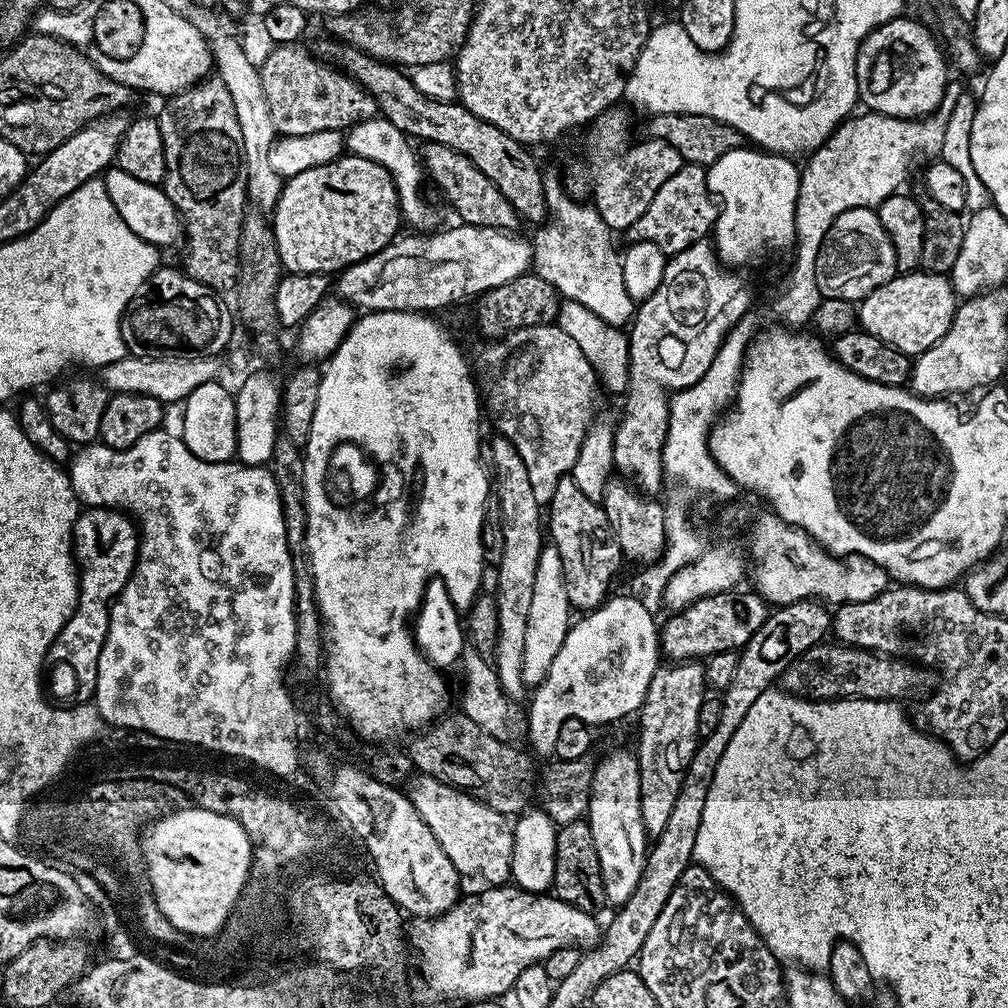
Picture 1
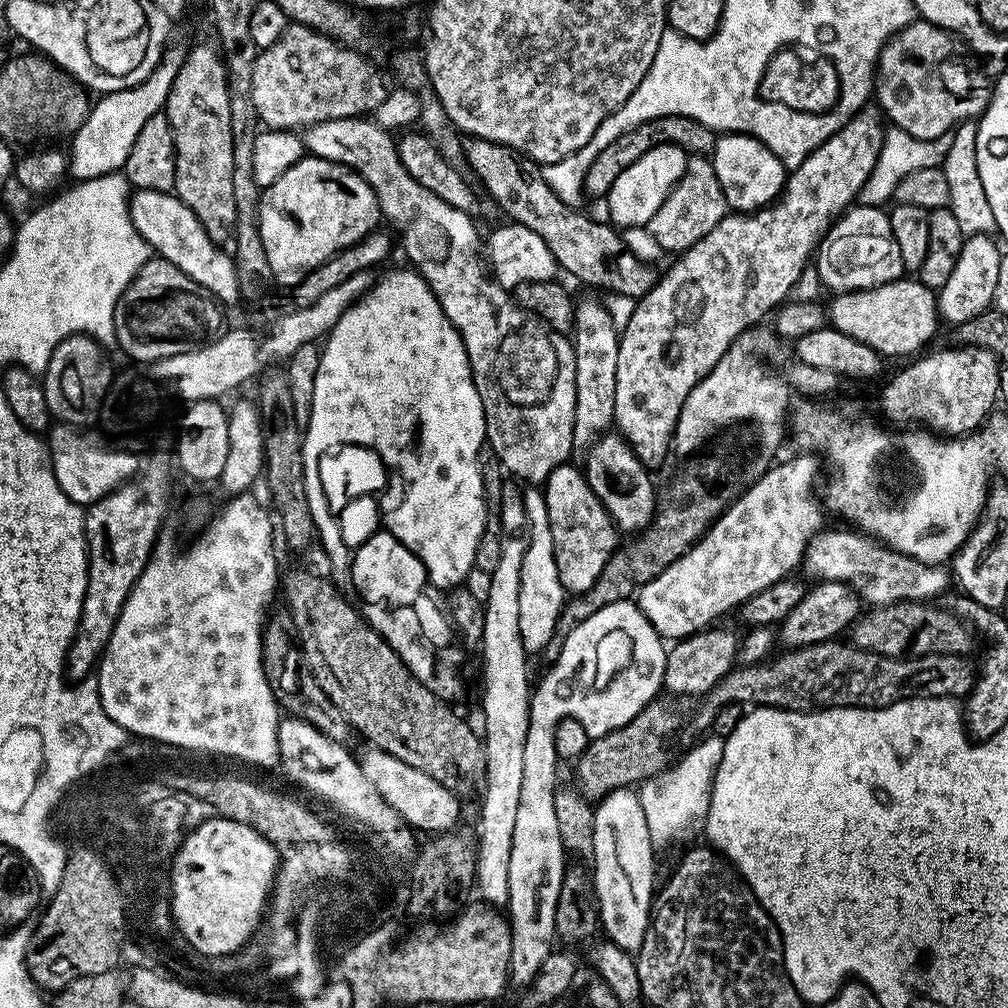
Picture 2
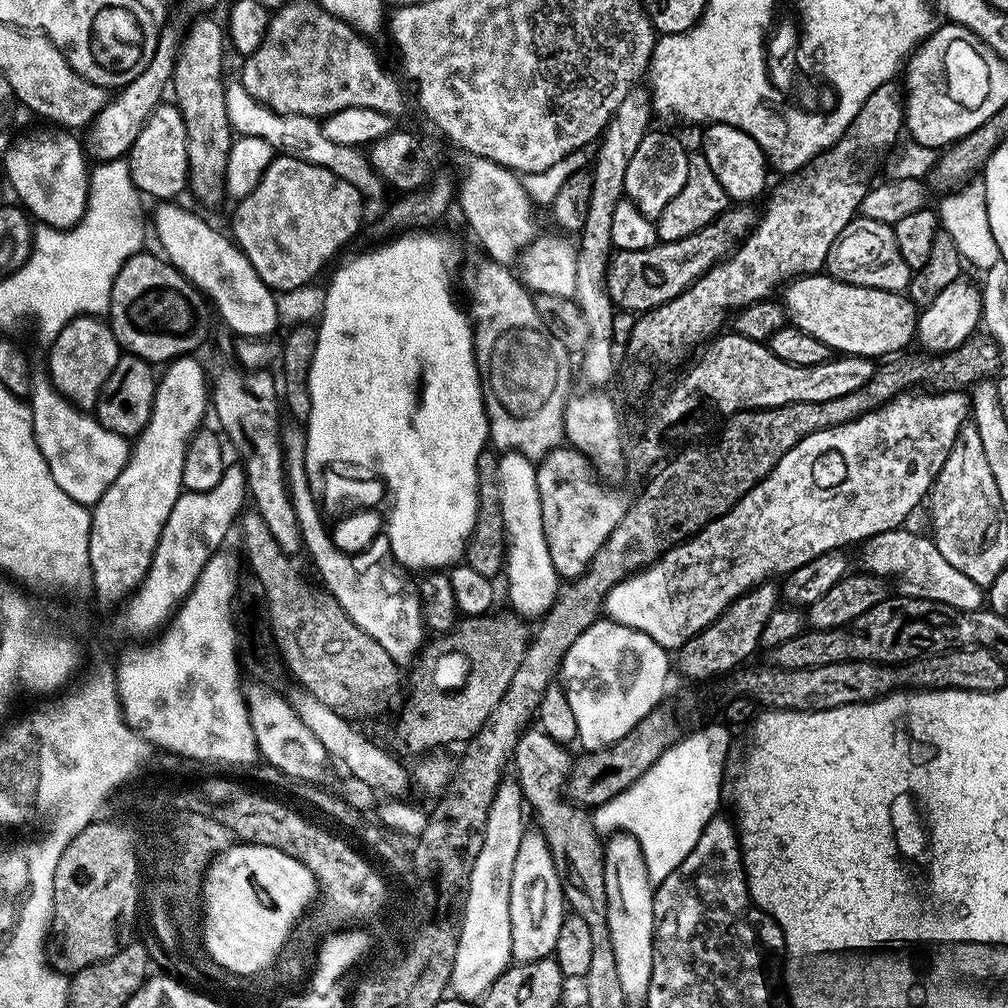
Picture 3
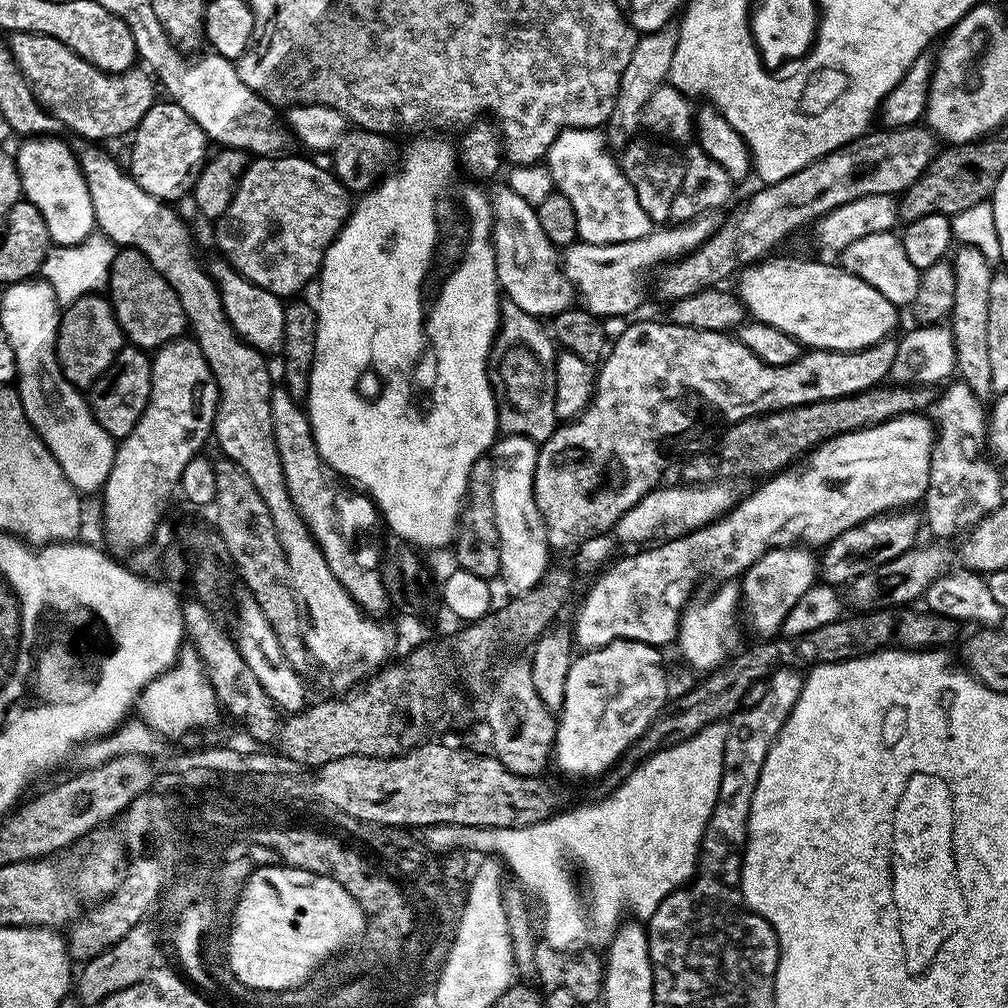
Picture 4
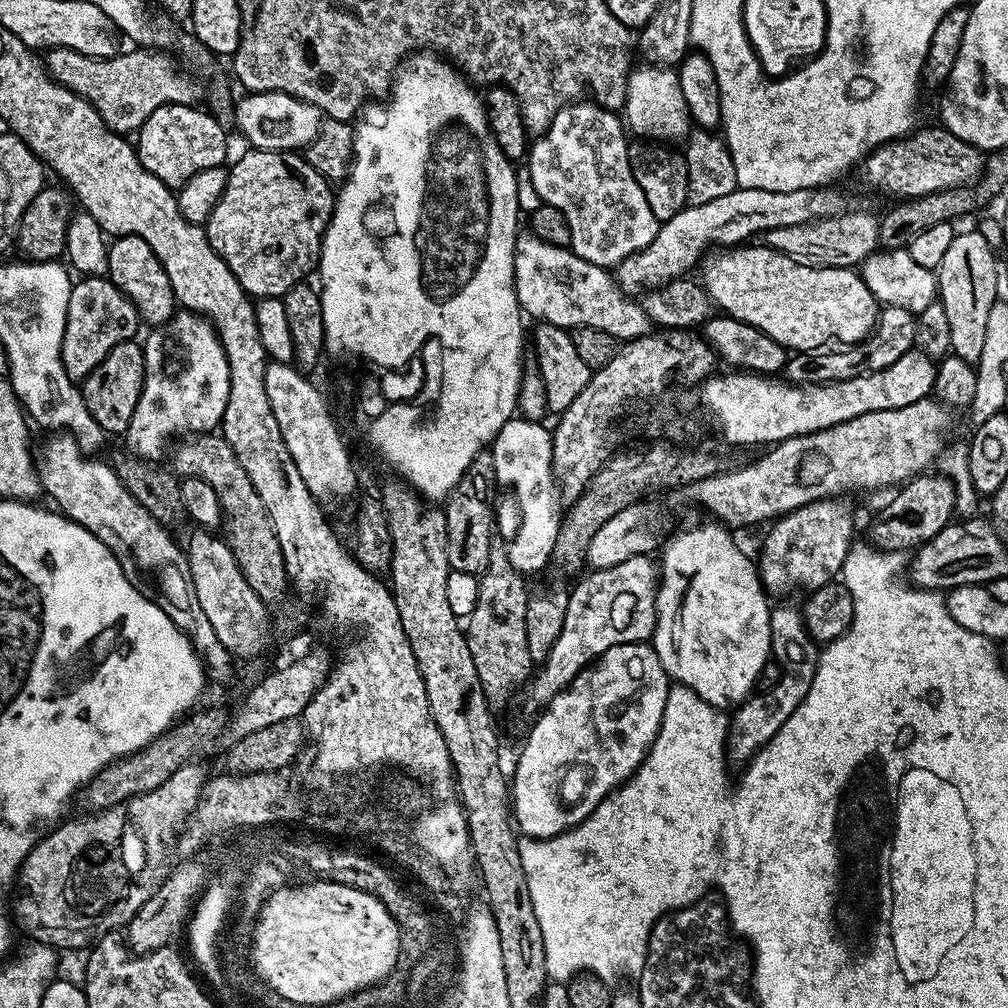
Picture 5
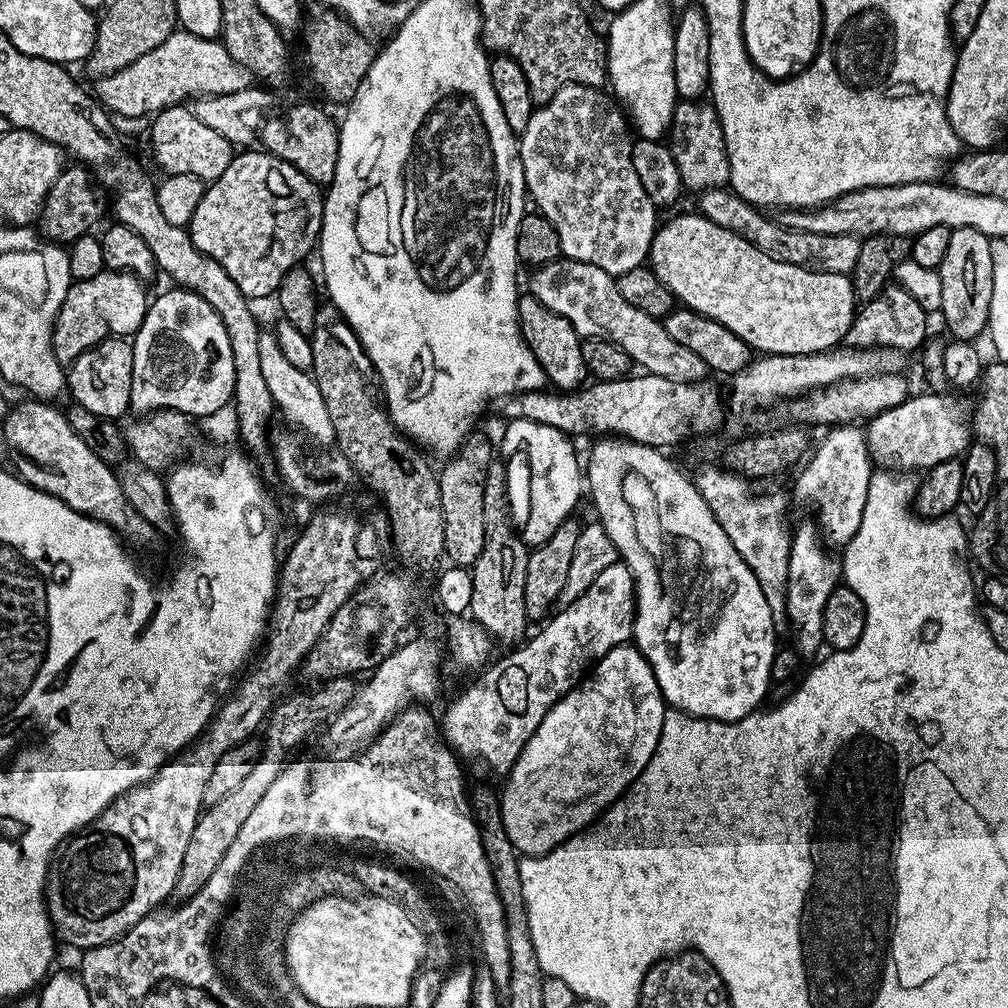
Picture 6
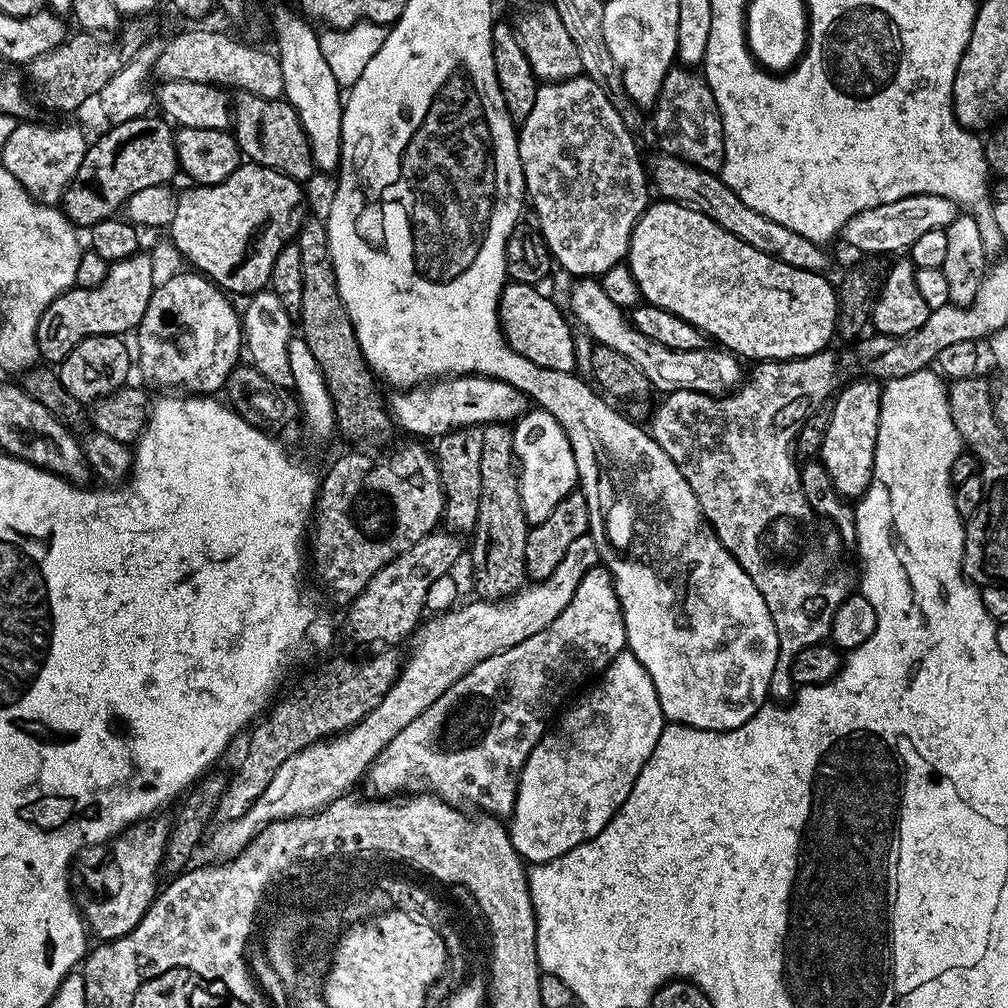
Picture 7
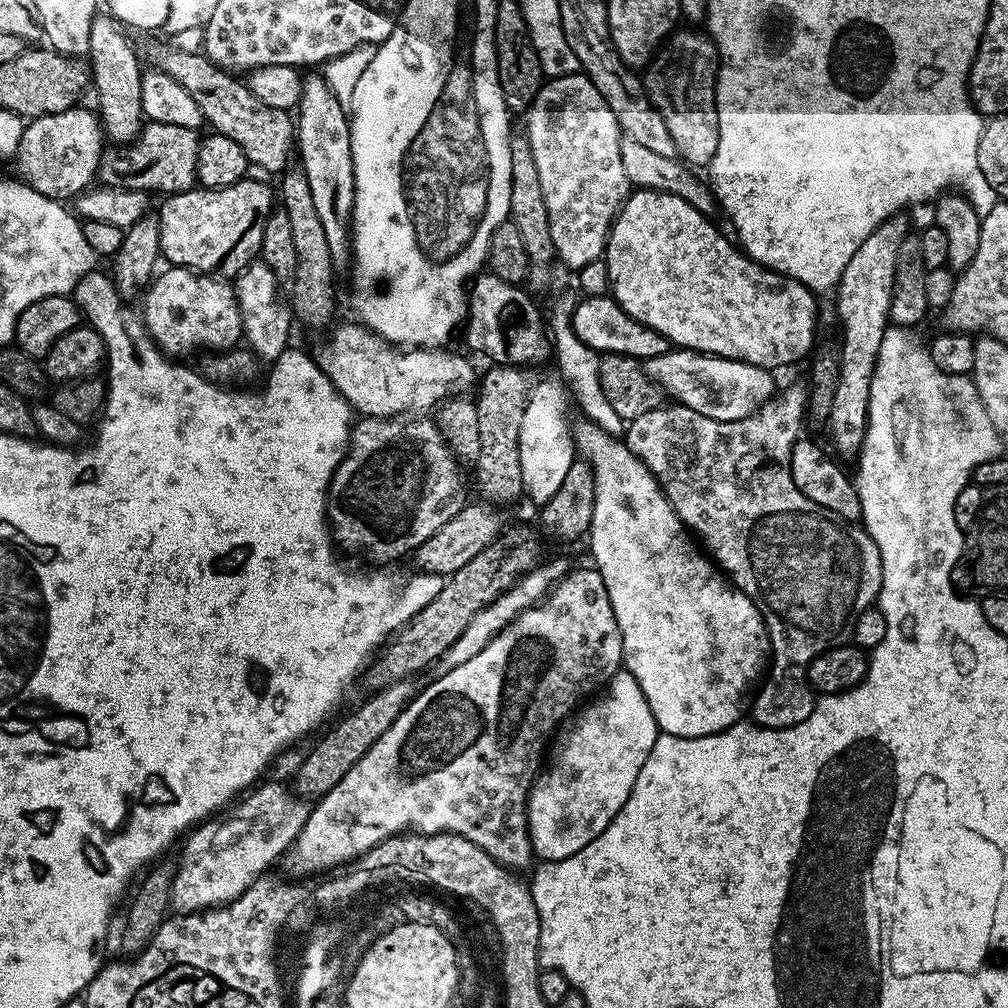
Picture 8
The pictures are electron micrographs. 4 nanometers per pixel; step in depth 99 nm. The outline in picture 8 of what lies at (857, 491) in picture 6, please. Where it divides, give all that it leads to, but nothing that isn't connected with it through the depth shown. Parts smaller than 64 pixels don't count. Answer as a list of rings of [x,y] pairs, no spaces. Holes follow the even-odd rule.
[[[904,214],[891,216],[873,229],[870,238],[854,250],[854,258],[846,262],[842,278],[834,289],[836,312],[844,326],[840,343],[841,364],[830,431],[837,446],[844,452],[859,453],[864,447],[864,435],[868,429],[868,399],[876,359],[882,346],[884,332],[890,327],[890,298],[894,294],[894,278],[898,266],[898,246],[909,235],[908,220]]]

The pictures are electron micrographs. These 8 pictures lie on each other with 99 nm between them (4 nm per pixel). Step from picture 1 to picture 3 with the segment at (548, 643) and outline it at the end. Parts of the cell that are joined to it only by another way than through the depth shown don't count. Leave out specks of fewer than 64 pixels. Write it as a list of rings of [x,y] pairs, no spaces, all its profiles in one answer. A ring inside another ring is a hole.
[[[504,452],[498,459],[496,481],[502,494],[502,518],[504,519],[504,535],[508,546],[506,557],[506,577],[508,576],[508,600],[511,611],[525,618],[539,618],[550,610],[560,589],[562,580],[556,575],[554,562],[550,562],[550,550],[546,550],[546,534],[542,530],[542,502],[538,502],[538,486],[536,485],[536,464],[520,452]]]

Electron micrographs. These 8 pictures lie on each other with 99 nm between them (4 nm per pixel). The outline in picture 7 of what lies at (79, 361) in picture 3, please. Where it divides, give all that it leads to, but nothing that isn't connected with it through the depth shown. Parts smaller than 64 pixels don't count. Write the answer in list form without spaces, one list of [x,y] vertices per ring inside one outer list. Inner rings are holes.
[[[141,250],[135,256],[109,263],[108,276],[98,286],[81,288],[73,286],[63,292],[38,318],[36,341],[40,360],[48,366],[58,366],[74,350],[82,338],[91,336],[119,336],[139,328],[146,306],[150,306],[152,292],[157,286],[158,275],[152,269],[152,260]]]

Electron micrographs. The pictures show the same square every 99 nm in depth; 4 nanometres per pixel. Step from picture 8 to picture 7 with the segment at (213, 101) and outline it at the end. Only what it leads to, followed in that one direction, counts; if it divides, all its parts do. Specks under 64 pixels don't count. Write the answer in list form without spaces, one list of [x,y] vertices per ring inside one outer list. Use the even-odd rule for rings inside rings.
[[[248,92],[239,93],[235,98],[234,135],[241,153],[253,164],[261,164],[264,168],[272,168],[295,180],[307,182],[314,173],[312,147],[298,114],[288,105],[288,101],[283,98],[258,98]]]

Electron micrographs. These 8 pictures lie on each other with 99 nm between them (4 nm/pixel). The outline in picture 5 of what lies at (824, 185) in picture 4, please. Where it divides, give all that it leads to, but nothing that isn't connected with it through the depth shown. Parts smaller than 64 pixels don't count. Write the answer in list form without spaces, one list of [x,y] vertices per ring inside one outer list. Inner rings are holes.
[[[917,127],[906,136],[900,136],[897,140],[891,140],[885,144],[879,144],[873,152],[868,153],[858,165],[860,180],[868,188],[876,192],[885,192],[894,198],[911,198],[913,196],[925,196],[931,192],[941,192],[946,188],[967,188],[969,184],[976,183],[984,172],[985,153],[976,148],[970,142],[958,138],[948,128]]]

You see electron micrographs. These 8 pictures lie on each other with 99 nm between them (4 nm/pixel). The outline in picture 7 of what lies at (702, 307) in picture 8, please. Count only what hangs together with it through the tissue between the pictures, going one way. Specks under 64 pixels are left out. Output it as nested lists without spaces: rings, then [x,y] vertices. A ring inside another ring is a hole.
[[[660,198],[655,202],[649,203],[648,209],[638,218],[638,222],[632,231],[626,263],[632,272],[632,277],[638,286],[641,297],[647,303],[658,306],[662,310],[670,310],[670,314],[678,314],[678,318],[690,322],[698,331],[704,333],[705,337],[712,339],[713,336],[717,340],[713,341],[721,349],[727,350],[737,357],[743,358],[745,361],[747,361],[746,359],[752,360],[751,362],[762,360],[797,360],[803,356],[825,351],[831,345],[828,343],[833,343],[836,335],[838,292],[834,287],[833,281],[831,284],[827,280],[827,275],[795,268],[786,262],[776,259],[774,256],[766,255],[762,250],[754,250],[754,246],[742,242],[742,238],[734,238],[734,234],[722,230],[722,226],[718,226],[718,222],[706,218],[706,214],[702,214],[693,208],[688,208],[684,204],[676,204],[673,200]]]

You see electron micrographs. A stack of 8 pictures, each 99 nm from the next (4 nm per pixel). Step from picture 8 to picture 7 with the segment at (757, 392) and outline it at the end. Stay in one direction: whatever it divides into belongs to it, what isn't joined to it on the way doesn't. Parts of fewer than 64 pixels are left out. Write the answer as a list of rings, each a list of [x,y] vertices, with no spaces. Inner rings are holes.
[[[580,278],[573,284],[576,285],[572,288],[573,313],[571,312],[571,315],[574,320],[574,315],[576,315],[577,321],[575,320],[575,323],[577,325],[579,325],[578,323],[585,324],[596,344],[605,344],[610,346],[610,350],[618,350],[618,354],[626,354],[626,358],[630,358],[630,362],[634,362],[634,366],[638,366],[638,370],[642,370],[642,374],[646,374],[648,383],[653,389],[661,388],[661,393],[664,394],[670,392],[700,392],[703,396],[722,396],[733,391],[741,383],[741,361],[733,353],[721,350],[716,346],[705,346],[698,350],[686,350],[685,352],[682,350],[670,350],[666,346],[646,338],[646,334],[642,334],[637,330],[632,325],[631,319],[626,315],[625,309],[614,306],[614,302],[610,302],[609,296],[606,295],[606,290],[602,290],[599,279]]]

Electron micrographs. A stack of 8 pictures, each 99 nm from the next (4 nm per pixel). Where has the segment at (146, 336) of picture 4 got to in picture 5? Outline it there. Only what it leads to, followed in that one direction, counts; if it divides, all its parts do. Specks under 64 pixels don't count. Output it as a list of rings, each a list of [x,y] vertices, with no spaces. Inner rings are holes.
[[[118,236],[107,245],[107,250],[107,279],[112,280],[114,286],[118,286],[118,290],[122,290],[122,294],[126,294],[126,298],[130,298],[130,302],[136,308],[137,314],[140,315],[141,321],[145,325],[155,326],[166,323],[178,310],[178,305],[174,290],[170,286],[170,278],[166,274],[166,270],[162,270],[162,262],[158,262],[154,250],[150,250],[150,242],[146,242],[146,238],[138,238],[137,236]]]

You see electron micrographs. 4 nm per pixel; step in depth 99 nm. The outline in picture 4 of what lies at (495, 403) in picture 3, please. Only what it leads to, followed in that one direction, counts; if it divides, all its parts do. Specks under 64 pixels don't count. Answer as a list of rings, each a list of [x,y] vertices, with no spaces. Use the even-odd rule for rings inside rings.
[[[508,302],[500,313],[500,331],[492,343],[490,375],[496,394],[496,413],[501,433],[525,436],[537,442],[549,440],[558,427],[554,410],[557,345],[549,329],[537,317]]]

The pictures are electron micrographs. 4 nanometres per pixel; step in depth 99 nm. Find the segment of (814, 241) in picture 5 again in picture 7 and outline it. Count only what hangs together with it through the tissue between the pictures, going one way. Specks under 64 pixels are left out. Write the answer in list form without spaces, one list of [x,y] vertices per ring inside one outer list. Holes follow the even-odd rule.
[[[656,154],[646,171],[657,197],[673,200],[676,204],[684,204],[706,214],[706,218],[718,222],[718,226],[734,234],[734,238],[742,238],[742,242],[754,246],[754,250],[762,250],[790,266],[807,272],[825,271],[824,267],[828,264],[827,247],[815,244],[810,238],[802,238],[802,234],[794,234],[794,230],[786,230],[786,226],[758,214],[758,210],[750,210],[750,206],[746,206],[746,202],[742,202],[742,198],[738,198],[738,194],[734,194],[734,190],[730,190],[730,186],[726,186],[717,173],[690,166],[690,162],[682,162],[682,158],[663,154]]]

